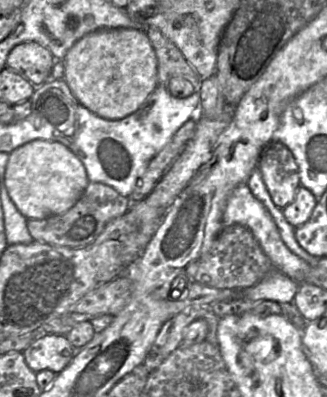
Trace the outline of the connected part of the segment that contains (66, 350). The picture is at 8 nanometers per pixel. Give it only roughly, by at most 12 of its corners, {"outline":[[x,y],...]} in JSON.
{"outline":[[47,334],[22,353],[34,372],[58,374],[76,349],[65,335]]}

